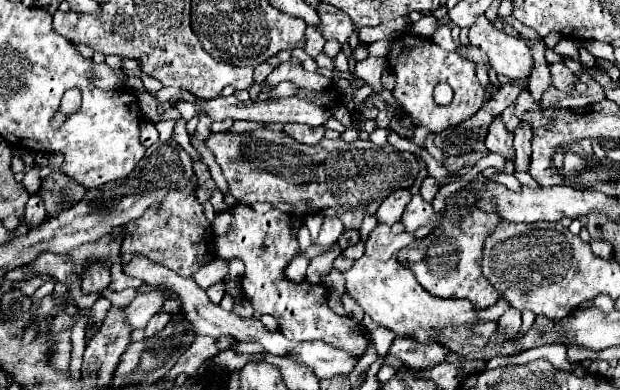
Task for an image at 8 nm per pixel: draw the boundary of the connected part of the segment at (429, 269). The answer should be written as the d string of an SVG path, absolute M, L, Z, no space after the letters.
M446 205L442 225L432 229L432 233L424 239L410 243L410 249L401 249L397 256L406 267L412 269L418 283L434 297L468 299L476 309L486 309L494 305L502 293L482 275L482 245L486 237L502 223L502 217L494 211L482 213L482 209L470 209L470 205L466 205L466 209L462 209L466 217L462 217L462 221L450 221L450 213L454 213L454 209L462 209L462 205Z

